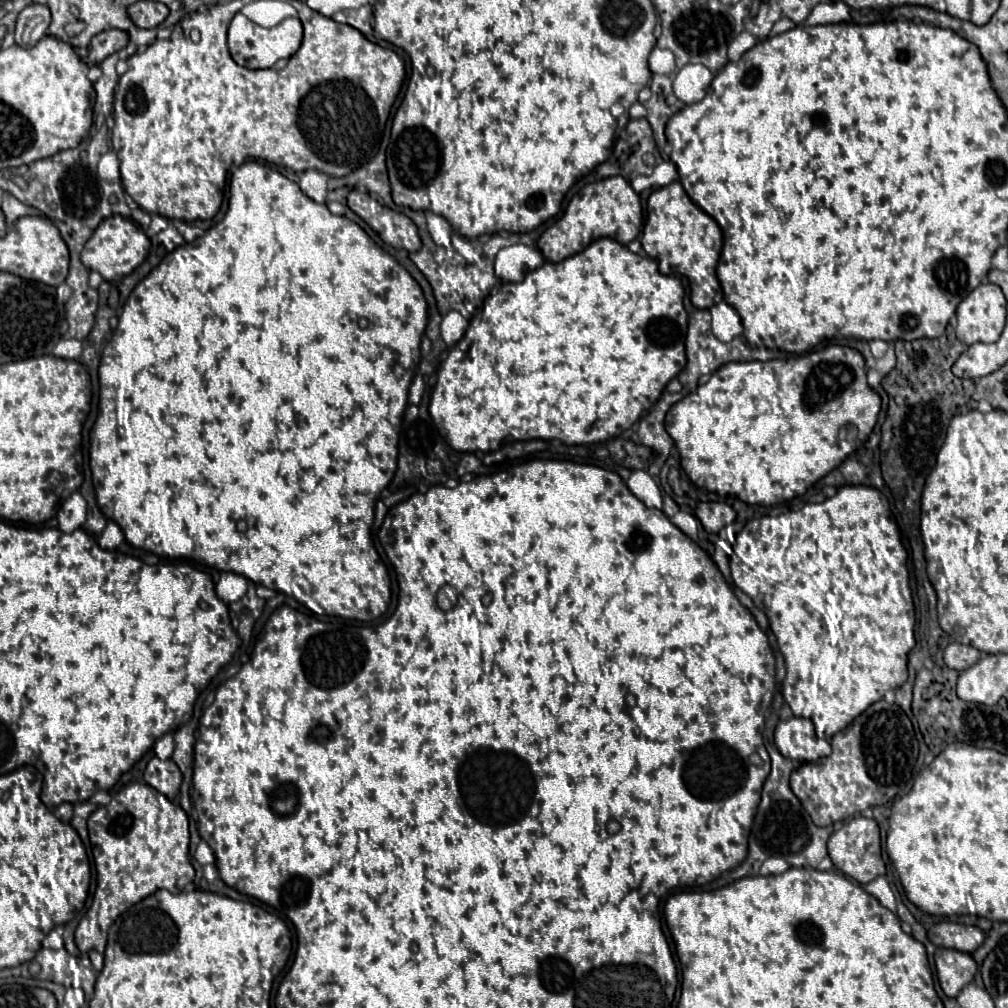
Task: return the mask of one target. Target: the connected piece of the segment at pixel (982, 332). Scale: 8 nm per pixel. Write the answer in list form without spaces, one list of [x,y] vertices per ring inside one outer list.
[[[997,284],[977,286],[957,308],[957,338],[971,346],[975,342],[995,342],[1005,328],[1007,300]]]

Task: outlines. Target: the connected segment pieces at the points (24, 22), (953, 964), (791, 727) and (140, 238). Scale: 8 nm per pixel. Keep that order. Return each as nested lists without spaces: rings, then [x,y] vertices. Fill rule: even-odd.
[[[29,4],[17,18],[15,28],[15,42],[21,48],[35,46],[45,34],[51,24],[51,12],[43,4]]]
[[[937,948],[935,966],[939,984],[949,998],[955,998],[961,988],[973,980],[977,972],[977,964],[971,954],[951,948]]]
[[[807,718],[781,720],[775,728],[775,746],[797,762],[815,762],[831,754],[829,742],[815,736],[815,726]]]
[[[111,216],[103,220],[103,224],[99,224],[99,228],[87,240],[81,252],[81,260],[89,270],[99,272],[107,282],[115,282],[129,276],[147,258],[149,246],[151,242],[147,234],[133,220],[123,218],[123,216]]]

